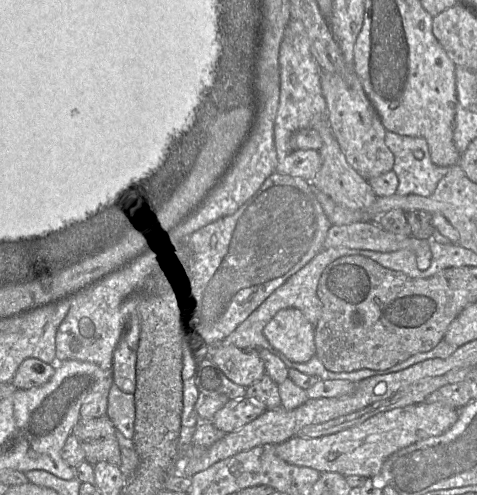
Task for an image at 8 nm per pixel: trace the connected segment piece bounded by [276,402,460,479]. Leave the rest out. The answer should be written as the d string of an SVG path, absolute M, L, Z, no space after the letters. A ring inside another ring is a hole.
M422 402L381 412L363 423L341 432L319 438L295 436L276 445L276 454L289 464L323 472L335 472L344 477L359 475L379 478L385 460L396 451L413 443L438 436L455 424L459 410L438 403Z

